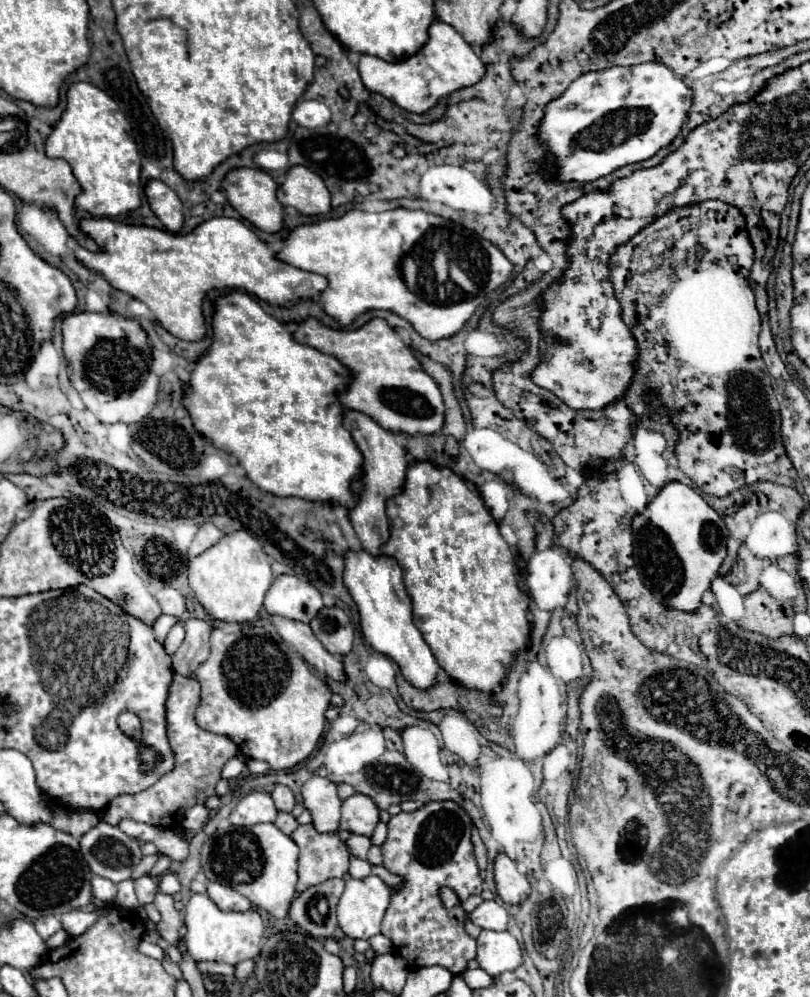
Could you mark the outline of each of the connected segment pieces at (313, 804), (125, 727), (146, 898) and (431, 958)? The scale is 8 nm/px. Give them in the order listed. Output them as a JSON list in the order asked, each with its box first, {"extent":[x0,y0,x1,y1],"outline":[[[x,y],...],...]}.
[{"extent":[302,774,340,832],"outline":[[[314,774],[302,786],[304,806],[312,814],[312,822],[318,832],[336,832],[340,824],[340,798],[336,794],[336,784],[328,778]]]},{"extent":[118,712,142,742],"outline":[[[122,712],[120,716],[118,716],[118,726],[120,726],[120,730],[126,734],[126,736],[130,736],[130,738],[134,738],[136,742],[140,742],[140,730],[142,730],[142,726],[140,726],[140,720],[138,720],[138,716],[136,714],[132,714],[132,712]]]},{"extent":[134,874,158,904],"outline":[[[146,874],[134,880],[134,888],[136,888],[136,896],[140,900],[140,904],[148,904],[154,900],[156,892],[158,892],[158,884]]]},{"extent":[382,802,482,974],"outline":[[[428,802],[420,810],[400,812],[388,822],[388,840],[382,846],[384,868],[402,878],[402,884],[392,894],[392,902],[382,920],[382,934],[394,944],[394,950],[410,964],[410,968],[442,966],[452,974],[462,974],[468,960],[476,958],[476,940],[464,930],[466,912],[462,908],[444,908],[440,904],[440,888],[448,886],[456,892],[458,900],[466,900],[472,894],[482,894],[482,878],[478,874],[474,846],[470,840],[472,820],[456,802]]]}]

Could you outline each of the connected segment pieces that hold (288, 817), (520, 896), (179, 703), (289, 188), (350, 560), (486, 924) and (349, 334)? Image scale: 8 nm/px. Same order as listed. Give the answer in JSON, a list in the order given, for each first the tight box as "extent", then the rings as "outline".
[{"extent":[274,812,298,834],"outline":[[[280,812],[274,824],[276,824],[276,826],[278,826],[278,828],[284,832],[284,834],[292,834],[292,832],[298,828],[296,818],[294,818],[292,814],[288,814],[288,812]]]},{"extent":[494,854,530,904],"outline":[[[506,854],[494,858],[494,880],[496,892],[506,904],[520,904],[530,896],[530,882],[526,874],[518,872],[516,862]]]},{"extent":[100,674,238,828],"outline":[[[180,674],[174,676],[170,686],[170,698],[166,702],[168,712],[168,738],[172,752],[176,756],[176,766],[172,772],[164,774],[152,788],[136,794],[116,796],[106,810],[100,812],[100,820],[116,826],[120,820],[128,818],[134,822],[144,822],[162,828],[174,828],[182,822],[184,812],[198,802],[204,802],[208,796],[214,794],[216,782],[220,780],[222,766],[238,754],[238,746],[220,734],[212,734],[202,730],[194,720],[194,710],[200,702],[200,684],[196,678],[182,678]]]},{"extent":[278,166,330,216],"outline":[[[292,166],[286,182],[278,188],[278,200],[304,216],[322,216],[330,210],[330,192],[322,178],[306,166]]]},{"extent":[344,550,440,688],"outline":[[[364,550],[348,552],[344,584],[358,606],[362,634],[366,642],[376,652],[392,658],[400,666],[400,672],[408,684],[412,684],[414,688],[432,688],[438,682],[440,666],[436,664],[436,658],[424,642],[420,630],[414,626],[412,600],[404,588],[398,562],[390,556],[374,558]]]},{"extent":[472,900,508,930],"outline":[[[484,900],[472,914],[472,922],[484,930],[506,930],[508,910],[496,900]]]},{"extent":[294,318,444,436],"outline":[[[308,318],[298,326],[294,338],[300,344],[338,358],[352,372],[352,384],[348,392],[340,394],[340,400],[346,408],[374,418],[374,422],[388,432],[428,436],[442,430],[444,400],[438,384],[420,368],[420,362],[412,350],[404,346],[396,330],[386,320],[374,318],[358,330],[334,330],[316,318]]]}]

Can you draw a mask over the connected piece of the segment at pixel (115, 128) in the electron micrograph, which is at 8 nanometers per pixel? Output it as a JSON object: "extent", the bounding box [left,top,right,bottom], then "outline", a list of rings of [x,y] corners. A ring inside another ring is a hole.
{"extent":[46,82,142,218],"outline":[[[76,82],[68,88],[66,112],[46,138],[46,156],[66,160],[84,190],[76,198],[76,206],[96,218],[114,218],[140,208],[142,164],[138,146],[128,130],[126,116],[104,90],[88,82]]]}

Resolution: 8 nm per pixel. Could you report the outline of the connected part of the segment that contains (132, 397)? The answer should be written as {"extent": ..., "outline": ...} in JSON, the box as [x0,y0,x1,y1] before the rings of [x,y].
{"extent":[62,312,158,424],"outline":[[[72,312],[62,318],[64,356],[70,382],[84,406],[104,424],[140,422],[158,400],[158,374],[152,370],[152,346],[138,320],[116,312]]]}

